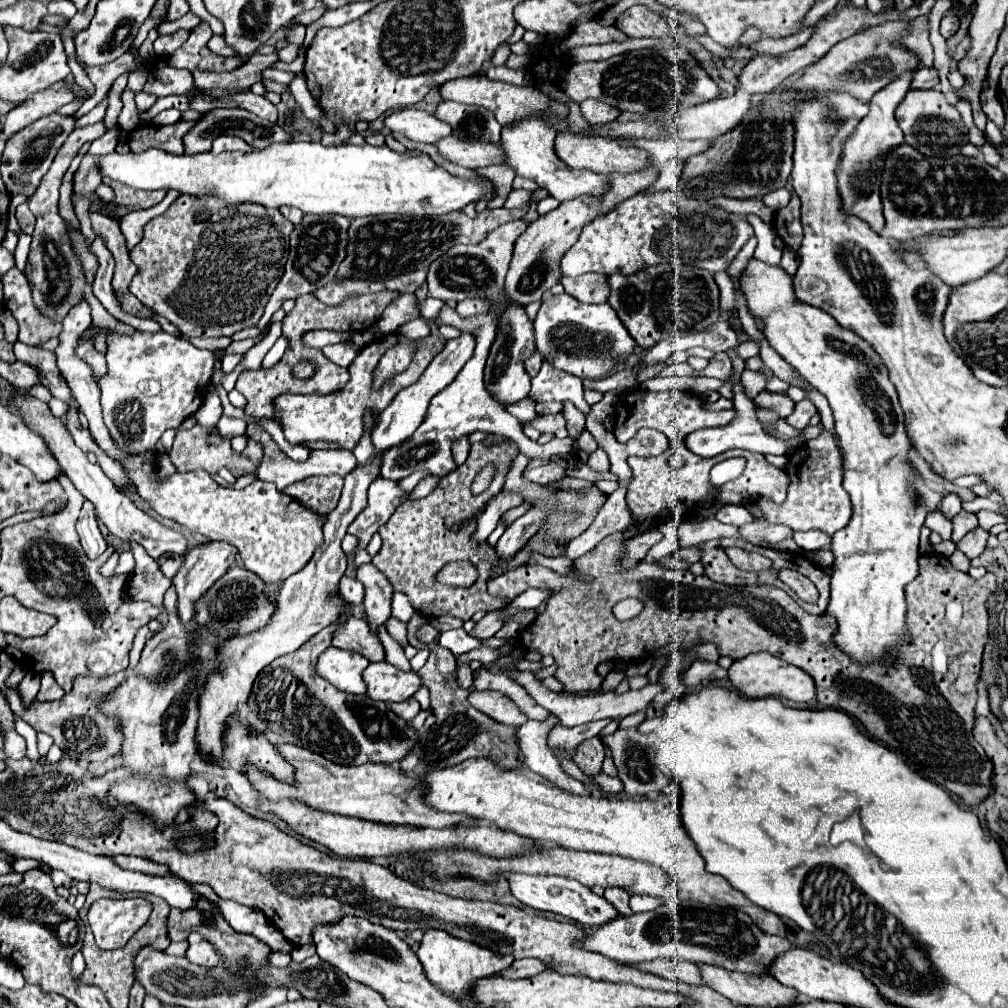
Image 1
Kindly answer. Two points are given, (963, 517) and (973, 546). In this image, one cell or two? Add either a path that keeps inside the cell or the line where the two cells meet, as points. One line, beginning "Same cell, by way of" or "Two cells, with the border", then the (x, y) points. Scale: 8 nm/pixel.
Two cells, with the border (956, 543), (958, 543), (966, 534), (968, 534), (968, 532), (971, 532), (974, 528), (977, 528), (979, 525)

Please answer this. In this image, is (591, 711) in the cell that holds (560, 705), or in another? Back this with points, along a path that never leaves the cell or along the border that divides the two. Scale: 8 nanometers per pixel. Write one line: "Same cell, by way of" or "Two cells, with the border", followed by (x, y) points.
Same cell, by way of (576, 709)

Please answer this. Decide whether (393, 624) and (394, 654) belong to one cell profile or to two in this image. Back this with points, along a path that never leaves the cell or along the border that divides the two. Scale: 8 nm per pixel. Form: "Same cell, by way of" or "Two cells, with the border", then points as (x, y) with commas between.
Two cells, with the border (384, 629), (385, 631), (388, 631), (388, 634), (396, 642), (398, 642), (398, 644), (404, 649)

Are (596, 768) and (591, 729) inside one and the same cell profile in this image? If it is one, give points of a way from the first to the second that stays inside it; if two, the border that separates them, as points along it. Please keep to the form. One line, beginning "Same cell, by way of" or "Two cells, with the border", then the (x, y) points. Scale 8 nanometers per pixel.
Two cells, with the border (594, 779), (583, 773), (583, 770), (575, 764), (573, 757), (576, 749), (582, 742), (599, 736)

